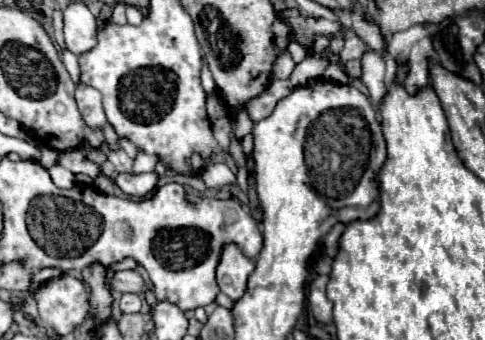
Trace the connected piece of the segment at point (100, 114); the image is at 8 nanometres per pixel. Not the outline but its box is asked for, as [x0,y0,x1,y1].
[76,84,106,130]

